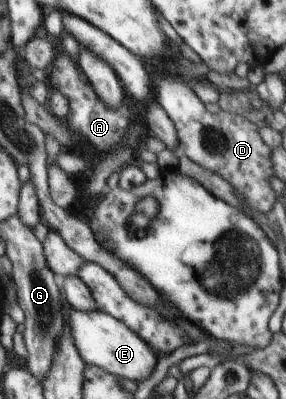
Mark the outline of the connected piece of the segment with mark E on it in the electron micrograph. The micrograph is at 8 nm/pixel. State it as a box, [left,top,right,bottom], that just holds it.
[70,306,159,382]

